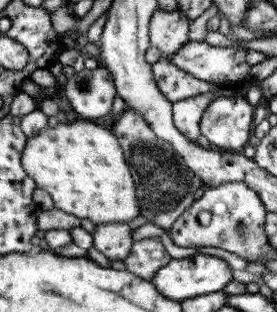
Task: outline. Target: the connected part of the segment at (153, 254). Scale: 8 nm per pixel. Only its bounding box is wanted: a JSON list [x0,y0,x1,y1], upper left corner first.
[124,237,171,281]

